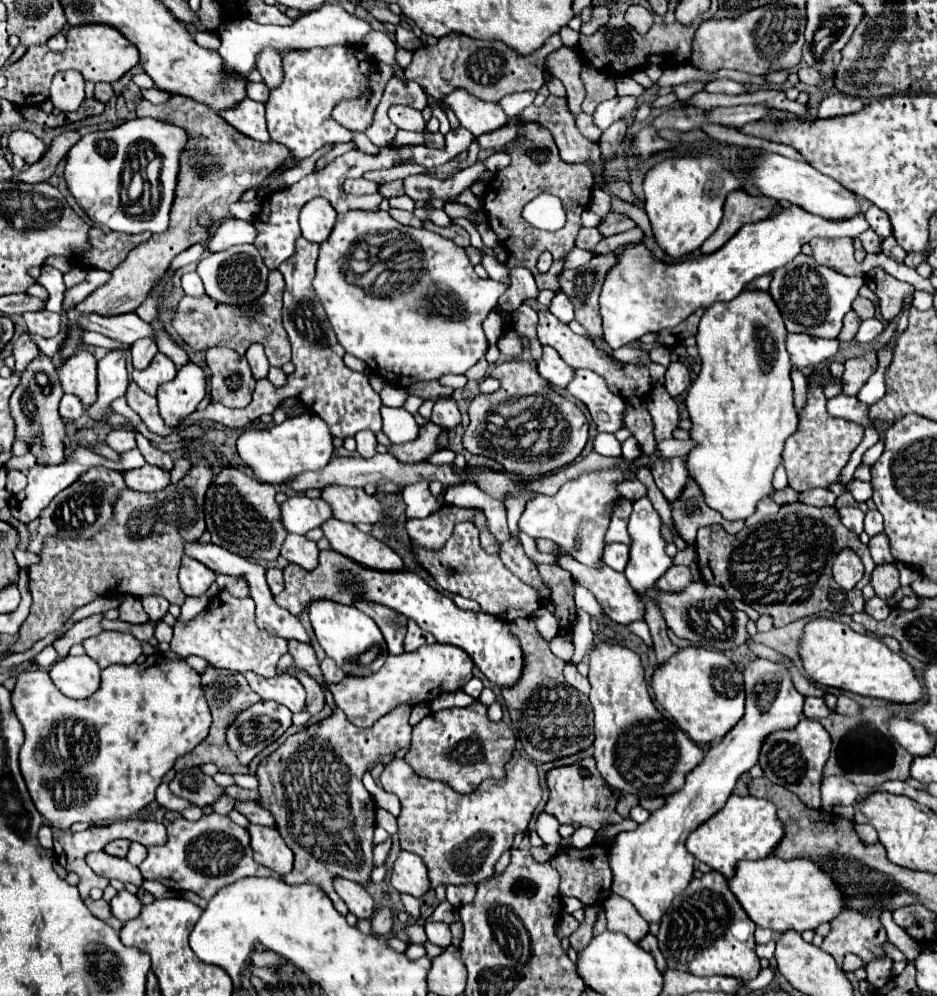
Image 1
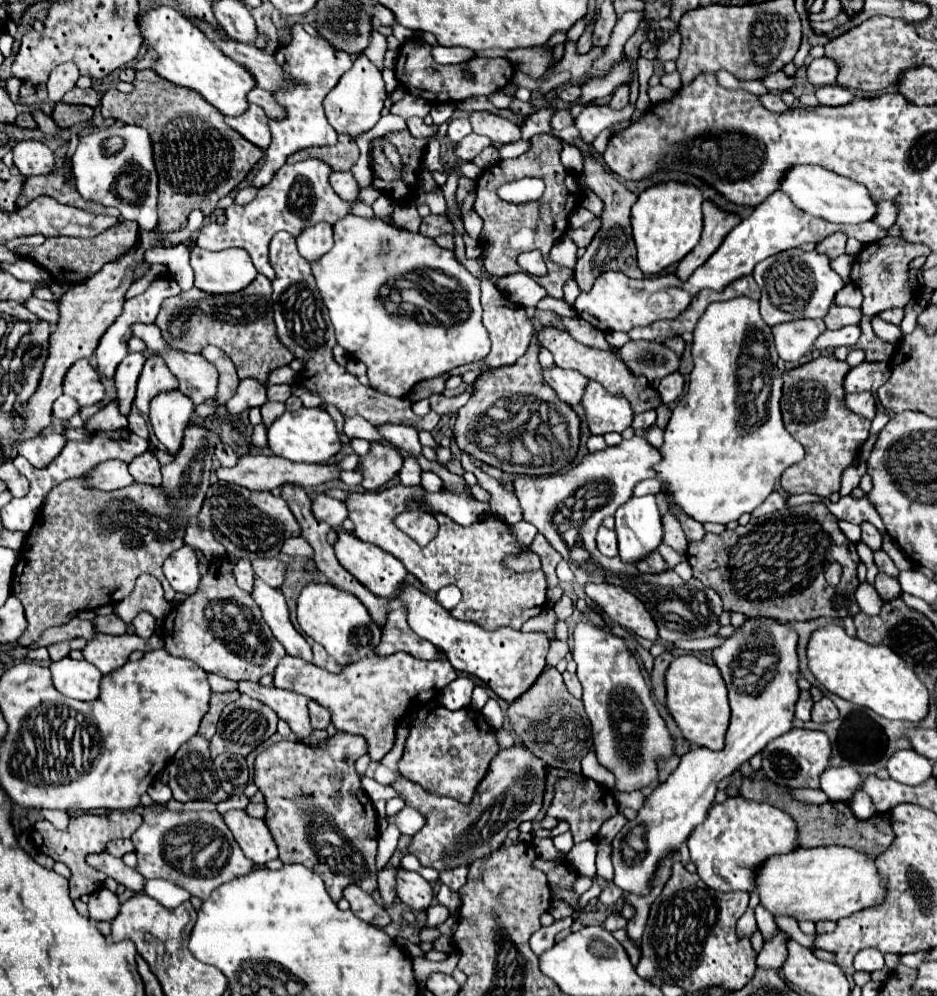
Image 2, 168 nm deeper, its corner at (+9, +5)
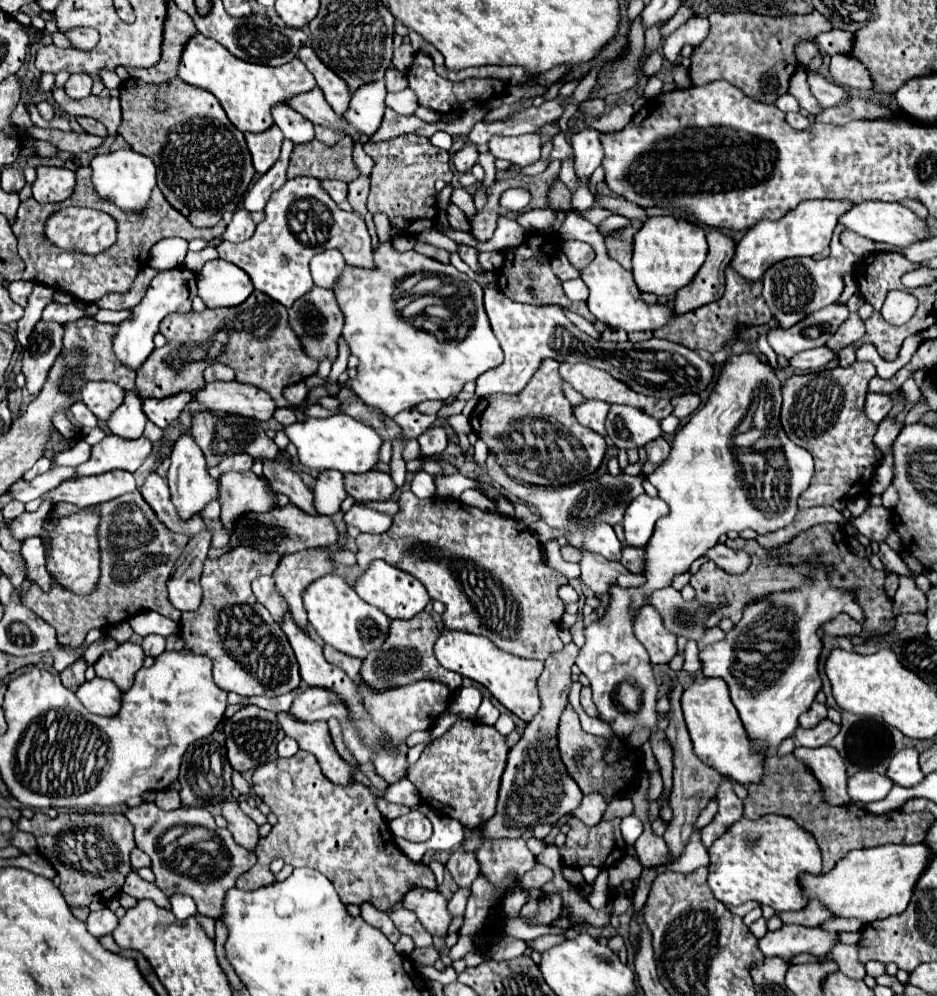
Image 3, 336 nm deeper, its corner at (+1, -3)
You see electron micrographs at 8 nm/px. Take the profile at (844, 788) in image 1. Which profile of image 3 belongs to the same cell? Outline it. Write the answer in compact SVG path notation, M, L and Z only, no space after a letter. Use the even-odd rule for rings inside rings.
M857 772L855 776L849 778L851 800L861 800L865 804L883 800L891 788L893 788L893 782L887 776L877 772Z

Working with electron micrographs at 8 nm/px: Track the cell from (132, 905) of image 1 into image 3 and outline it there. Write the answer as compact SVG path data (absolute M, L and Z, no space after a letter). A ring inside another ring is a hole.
M105 908L105 910L99 910L99 912L91 912L87 916L87 930L95 936L95 938L101 938L105 934L111 934L117 926L117 916L113 914L113 910Z

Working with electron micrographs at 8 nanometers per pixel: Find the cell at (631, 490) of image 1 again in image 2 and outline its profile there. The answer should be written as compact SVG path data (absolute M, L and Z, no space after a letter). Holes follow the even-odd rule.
M653 478L653 480L641 480L641 482L637 482L637 486L635 486L635 490L633 490L633 496L655 494L659 488L661 488L661 482L659 482L657 478Z

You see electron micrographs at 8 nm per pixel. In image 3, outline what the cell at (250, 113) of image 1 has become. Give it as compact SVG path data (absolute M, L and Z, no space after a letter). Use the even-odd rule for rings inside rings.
M273 126L267 132L261 134L245 134L251 158L253 158L253 166L257 174L265 174L279 158L279 150L281 150L281 142L283 142L283 132Z

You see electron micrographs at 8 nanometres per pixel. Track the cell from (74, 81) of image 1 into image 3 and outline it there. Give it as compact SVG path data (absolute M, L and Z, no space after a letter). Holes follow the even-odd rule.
M71 74L71 78L65 84L65 92L71 98L87 98L91 96L93 78L89 74Z

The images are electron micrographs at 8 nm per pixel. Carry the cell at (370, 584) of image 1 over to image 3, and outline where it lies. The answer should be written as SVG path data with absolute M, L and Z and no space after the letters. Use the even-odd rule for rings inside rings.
M441 630L441 636L435 644L435 656L443 668L483 684L505 708L509 708L521 720L531 722L539 712L541 700L537 692L537 678L543 672L543 662L507 654L495 648L495 644L491 644L491 640L483 636L471 636L465 632L451 632L451 630Z

